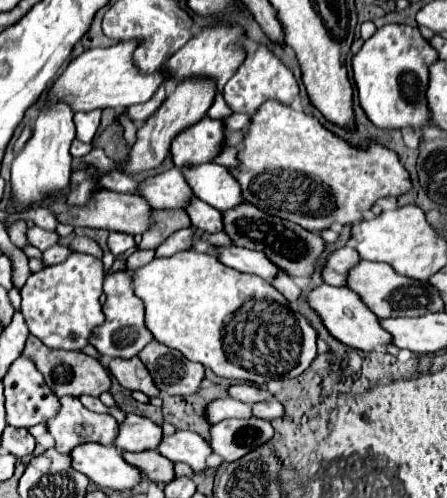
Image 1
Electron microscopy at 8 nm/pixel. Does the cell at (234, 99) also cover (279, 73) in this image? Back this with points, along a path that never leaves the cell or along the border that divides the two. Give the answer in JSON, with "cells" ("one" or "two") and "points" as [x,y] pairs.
{"cells":"one","points":[[244,110],[263,88],[276,86]]}

